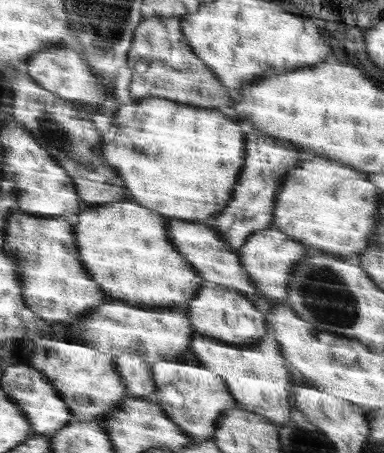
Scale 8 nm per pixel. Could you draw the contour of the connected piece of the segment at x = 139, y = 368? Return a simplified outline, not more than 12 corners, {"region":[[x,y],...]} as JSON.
{"region":[[120,354],[118,371],[130,397],[153,397],[154,366]]}

